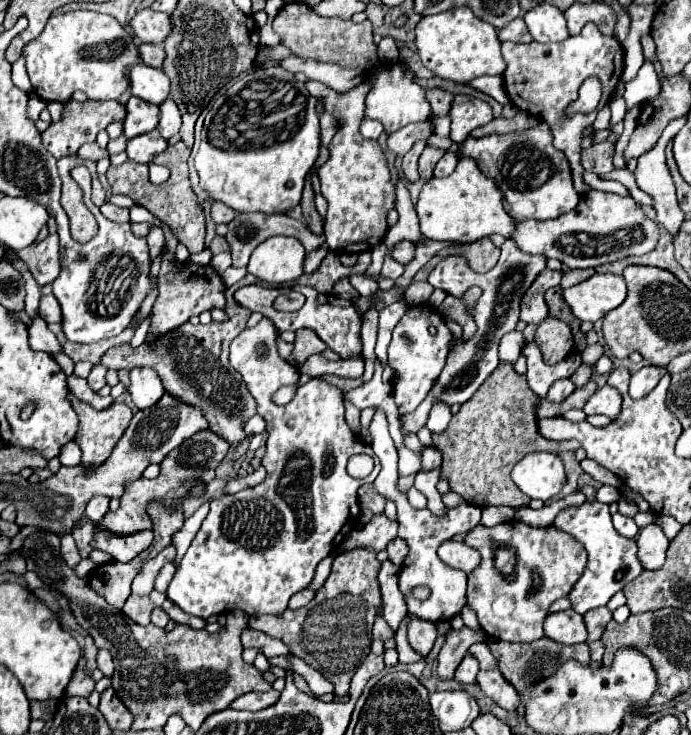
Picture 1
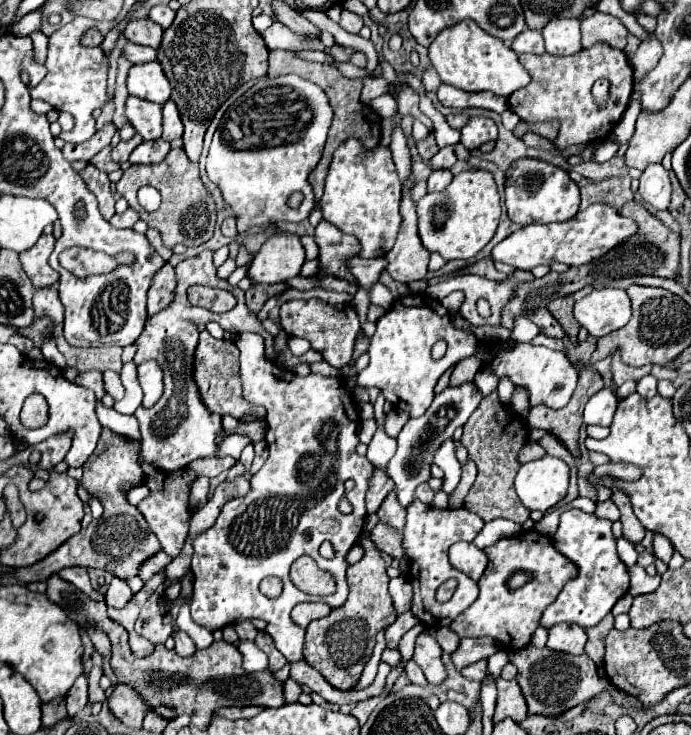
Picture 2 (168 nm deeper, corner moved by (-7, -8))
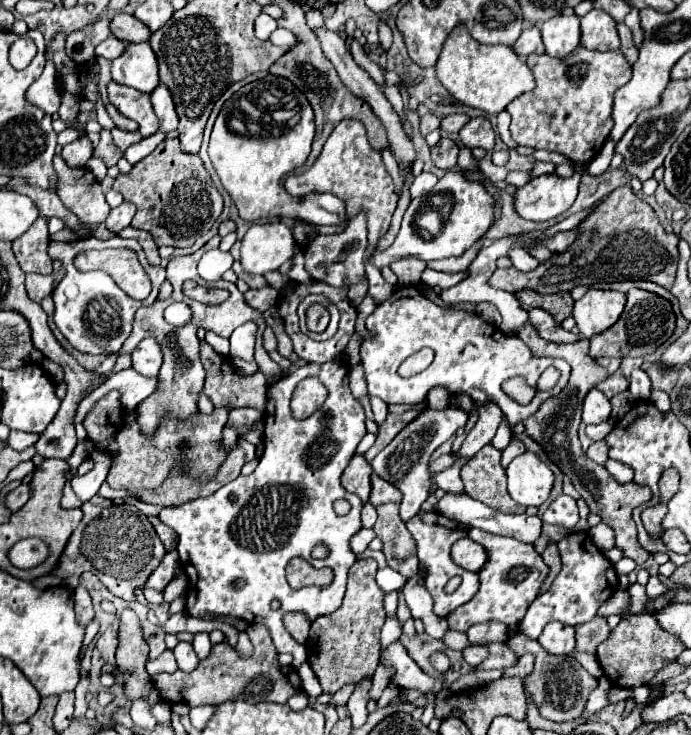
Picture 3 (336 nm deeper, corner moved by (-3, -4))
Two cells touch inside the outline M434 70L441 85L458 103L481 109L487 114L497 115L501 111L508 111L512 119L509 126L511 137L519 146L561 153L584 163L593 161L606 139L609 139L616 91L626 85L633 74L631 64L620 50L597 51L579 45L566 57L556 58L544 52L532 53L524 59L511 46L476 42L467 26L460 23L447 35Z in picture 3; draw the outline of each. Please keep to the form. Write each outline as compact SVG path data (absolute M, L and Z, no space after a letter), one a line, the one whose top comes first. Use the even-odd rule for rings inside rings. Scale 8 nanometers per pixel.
M465 24L455 25L444 41L434 66L437 79L458 103L497 115L512 100L532 91L534 76L526 60L518 56L511 46L488 45L476 42Z
M582 45L562 58L552 57L546 52L532 53L525 58L534 76L535 87L516 97L506 107L511 115L509 126L512 139L520 146L527 145L535 150L544 149L566 155L574 161L589 163L593 161L600 148L609 139L613 126L613 104L618 88L632 78L631 64L620 50L597 51L585 49Z

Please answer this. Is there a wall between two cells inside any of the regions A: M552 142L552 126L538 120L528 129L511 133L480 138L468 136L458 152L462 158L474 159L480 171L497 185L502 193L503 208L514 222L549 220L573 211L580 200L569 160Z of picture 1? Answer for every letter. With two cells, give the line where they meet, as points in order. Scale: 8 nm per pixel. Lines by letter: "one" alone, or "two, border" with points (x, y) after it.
A: one

